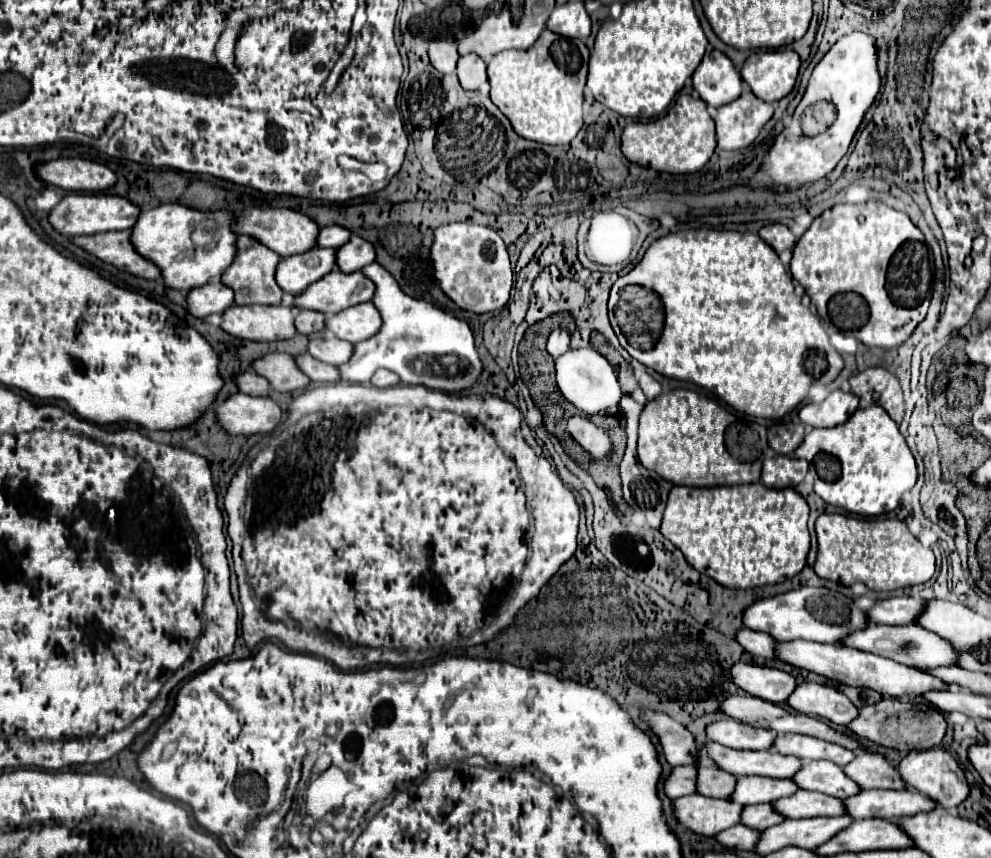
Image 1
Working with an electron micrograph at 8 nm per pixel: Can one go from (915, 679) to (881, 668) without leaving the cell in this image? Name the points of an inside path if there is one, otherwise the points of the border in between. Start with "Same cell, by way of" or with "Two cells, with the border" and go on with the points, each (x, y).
Same cell, by way of (898, 679)

